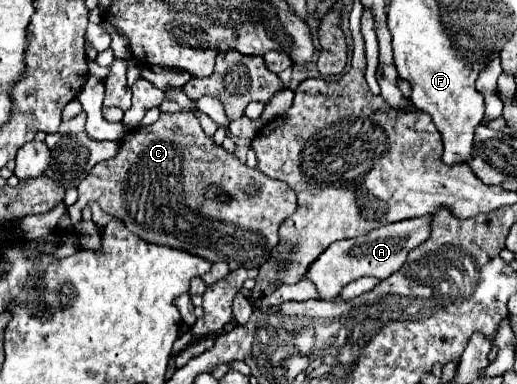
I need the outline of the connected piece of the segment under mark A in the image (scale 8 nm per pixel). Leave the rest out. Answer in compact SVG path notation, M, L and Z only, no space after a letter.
M429 215L405 219L399 223L389 223L379 229L373 229L371 233L357 237L357 239L341 239L333 245L329 245L307 269L305 279L309 279L317 287L319 299L337 299L345 285L359 277L375 277L385 279L393 271L397 271L405 259L407 253L421 245L429 237Z

